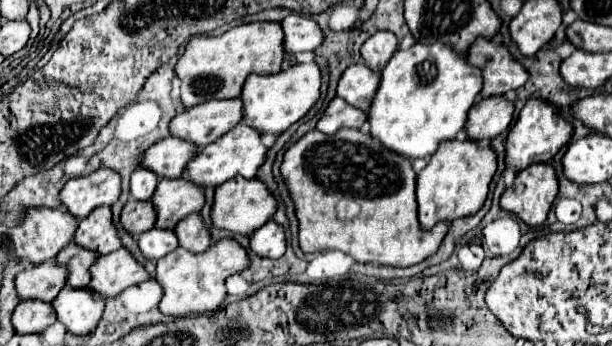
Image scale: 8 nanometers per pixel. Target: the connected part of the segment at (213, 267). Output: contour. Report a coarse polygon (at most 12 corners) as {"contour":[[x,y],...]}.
{"contour":[[237,240],[157,260],[165,316],[215,312],[249,268]]}

